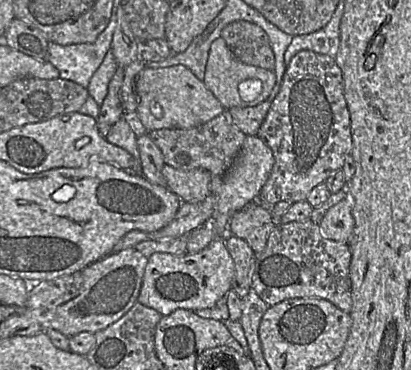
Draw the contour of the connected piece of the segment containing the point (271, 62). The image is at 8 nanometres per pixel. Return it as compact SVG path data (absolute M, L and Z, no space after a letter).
M245 20L231 22L221 32L235 57L247 65L267 70L275 69L275 56L267 33Z

